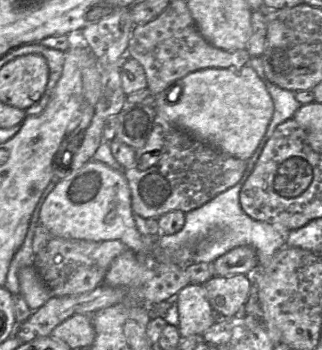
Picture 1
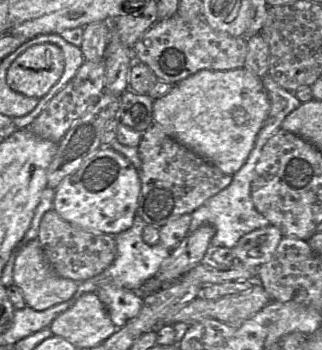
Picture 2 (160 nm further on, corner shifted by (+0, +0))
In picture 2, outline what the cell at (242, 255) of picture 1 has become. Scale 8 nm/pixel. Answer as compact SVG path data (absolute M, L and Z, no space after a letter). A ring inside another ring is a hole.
M271 224L254 230L238 240L234 247L236 259L247 267L258 269L269 261L282 237L280 229Z

